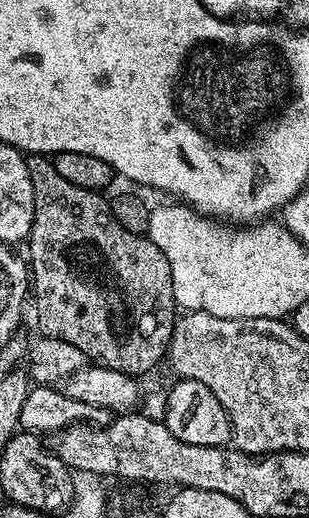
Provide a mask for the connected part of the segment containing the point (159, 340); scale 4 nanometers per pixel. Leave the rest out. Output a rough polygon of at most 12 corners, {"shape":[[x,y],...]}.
{"shape":[[46,154],[29,275],[39,327],[143,377],[175,328],[173,273]]}

